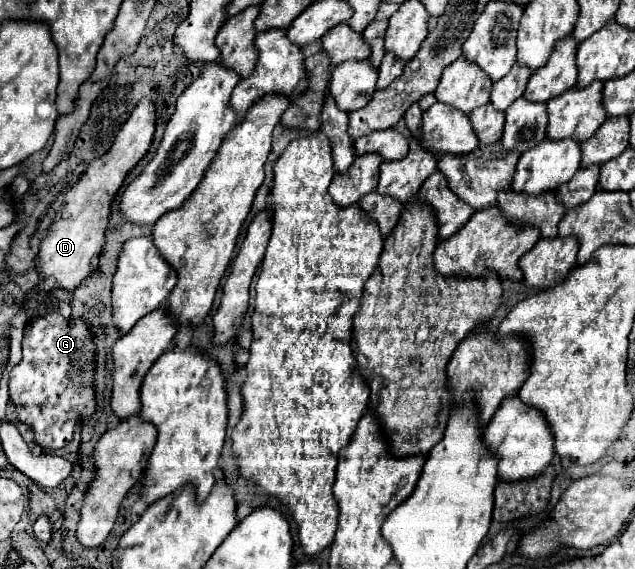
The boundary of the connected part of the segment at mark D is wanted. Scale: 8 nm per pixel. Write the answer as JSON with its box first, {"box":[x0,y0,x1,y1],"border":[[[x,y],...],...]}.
{"box":[35,98,155,292],"border":[[[151,98],[139,100],[129,120],[121,126],[109,152],[95,158],[83,178],[67,192],[61,214],[53,220],[49,234],[39,244],[39,254],[35,258],[35,270],[39,280],[55,278],[59,286],[67,292],[79,288],[81,280],[91,274],[99,264],[99,252],[105,242],[105,228],[109,220],[109,206],[115,192],[123,184],[127,172],[145,156],[155,134],[155,112]]]}

